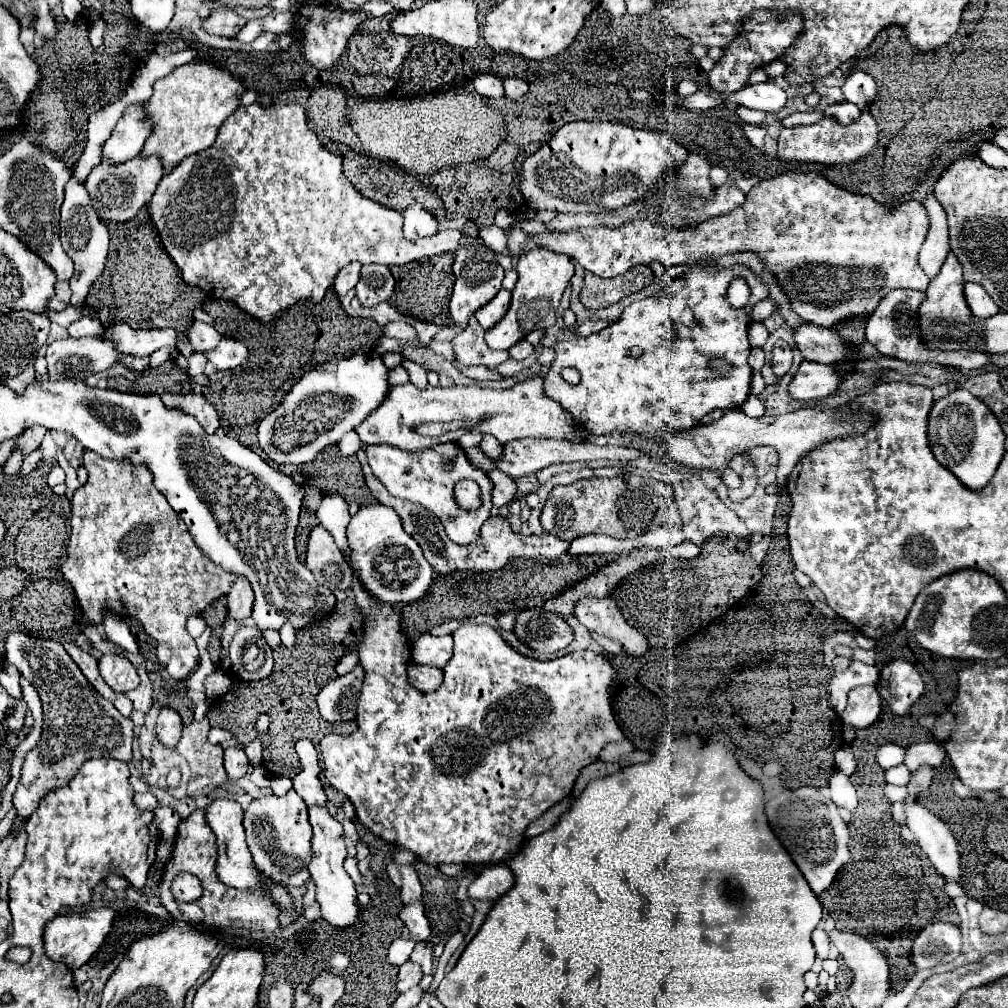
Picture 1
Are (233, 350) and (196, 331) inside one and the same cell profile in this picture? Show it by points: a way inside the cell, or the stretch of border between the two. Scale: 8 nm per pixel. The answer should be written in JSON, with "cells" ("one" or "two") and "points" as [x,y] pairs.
{"cells":"two","points":[[203,354],[204,352],[213,350],[215,347],[217,347],[217,345],[221,342],[221,339],[223,339],[223,336]]}

